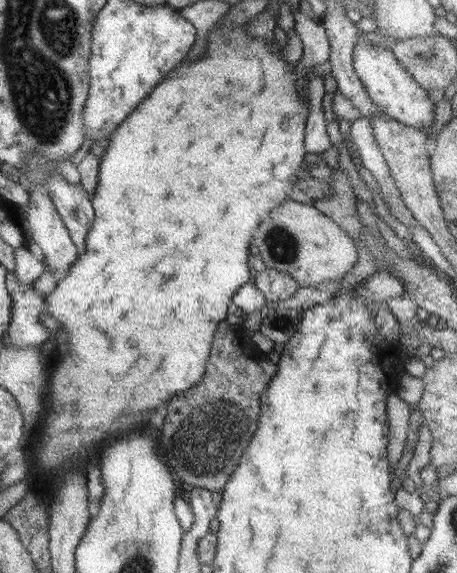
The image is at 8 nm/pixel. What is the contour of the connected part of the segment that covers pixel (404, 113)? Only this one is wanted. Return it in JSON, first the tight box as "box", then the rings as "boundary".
{"box":[353,36,435,137],"boundary":[[[361,36],[353,52],[354,70],[366,87],[373,103],[400,124],[421,128],[429,137],[430,126],[435,115],[433,103],[429,100],[428,91],[423,89],[410,73],[399,63],[391,47],[375,45]]]}

